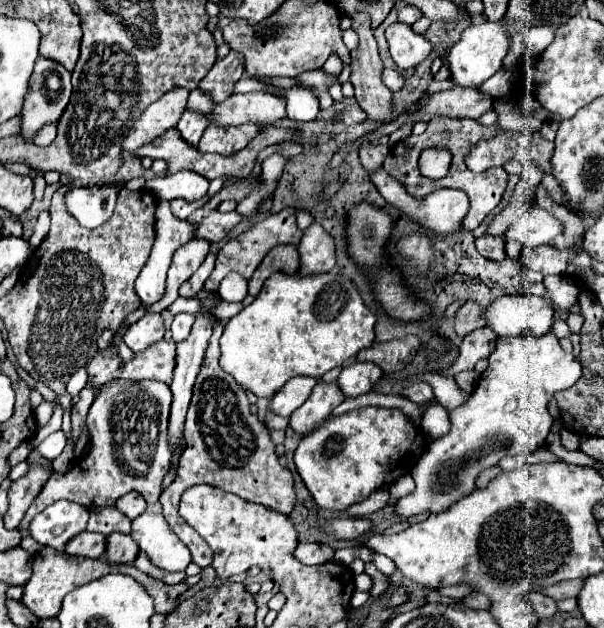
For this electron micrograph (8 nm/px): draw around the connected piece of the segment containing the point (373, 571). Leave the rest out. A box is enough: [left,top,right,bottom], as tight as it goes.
[365,563,389,595]

